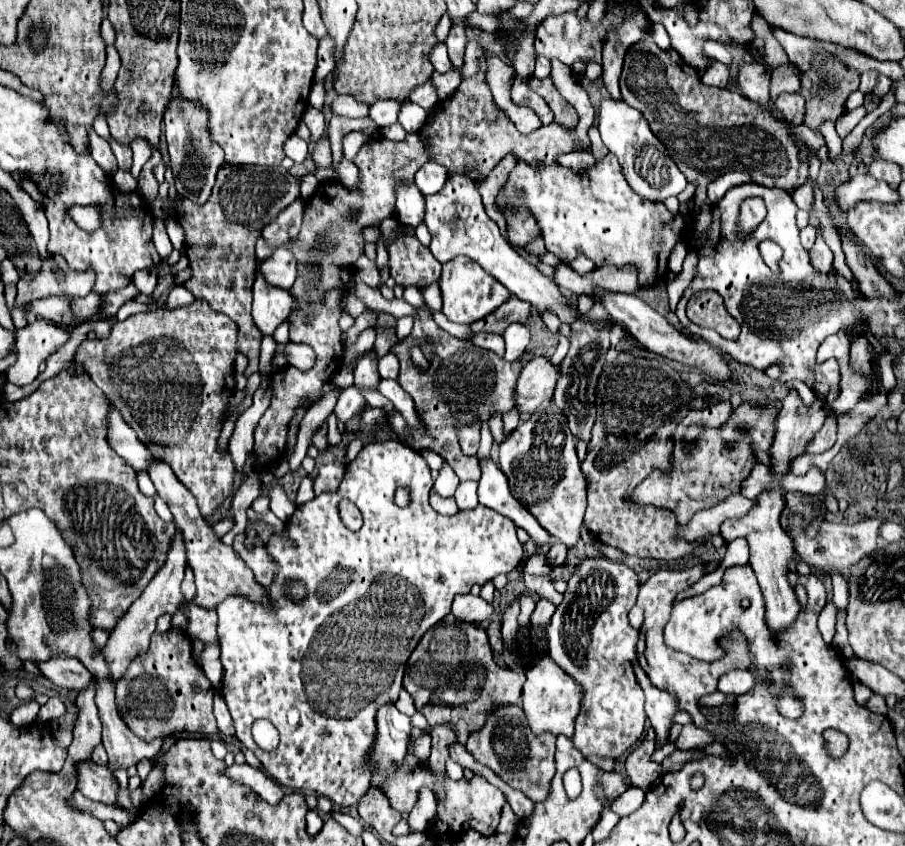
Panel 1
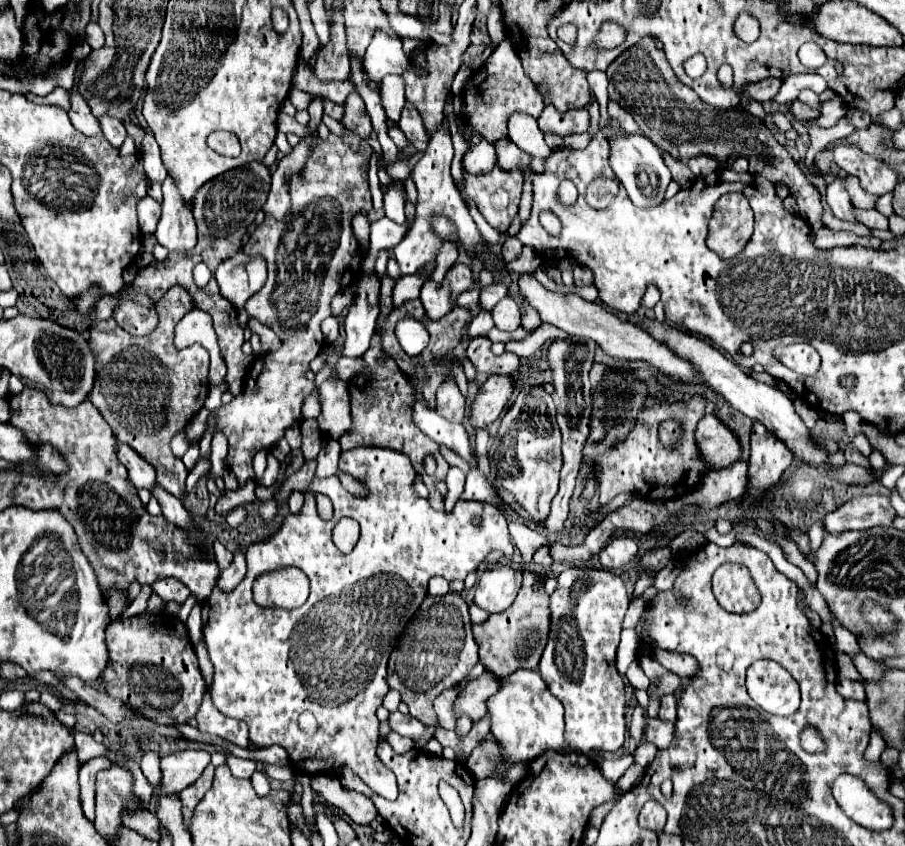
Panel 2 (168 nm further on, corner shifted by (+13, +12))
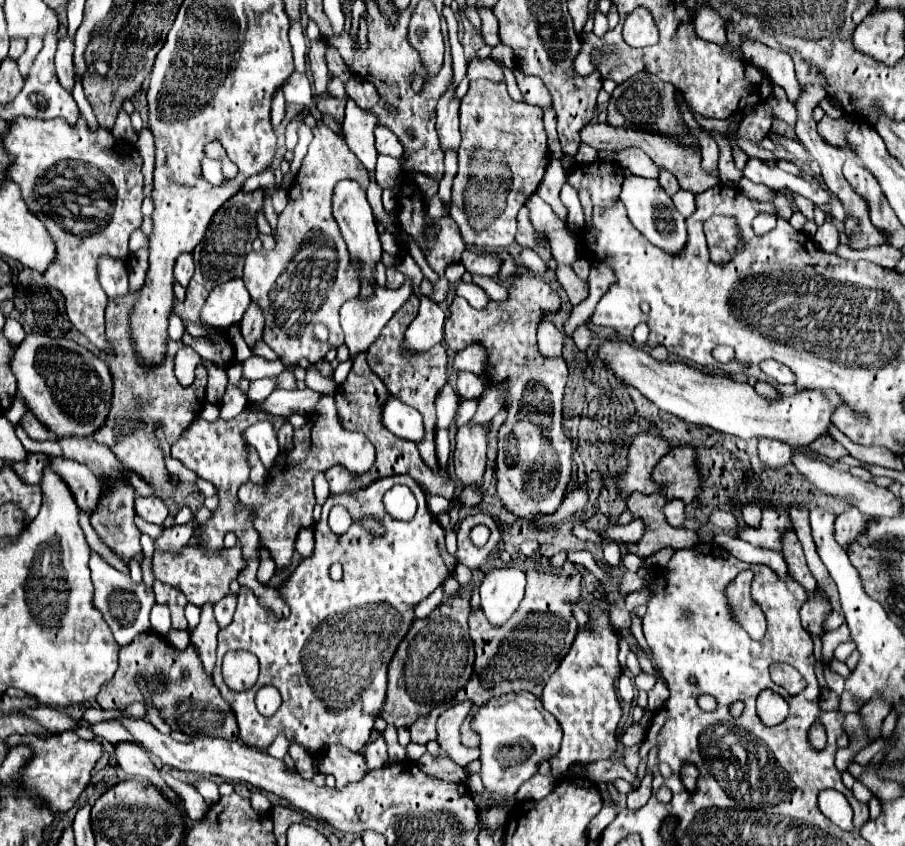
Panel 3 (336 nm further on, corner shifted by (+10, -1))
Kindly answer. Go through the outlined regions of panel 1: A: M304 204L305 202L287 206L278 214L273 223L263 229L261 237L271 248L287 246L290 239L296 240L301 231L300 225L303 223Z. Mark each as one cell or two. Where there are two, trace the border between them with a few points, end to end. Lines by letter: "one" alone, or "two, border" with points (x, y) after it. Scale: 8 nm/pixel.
A: one

